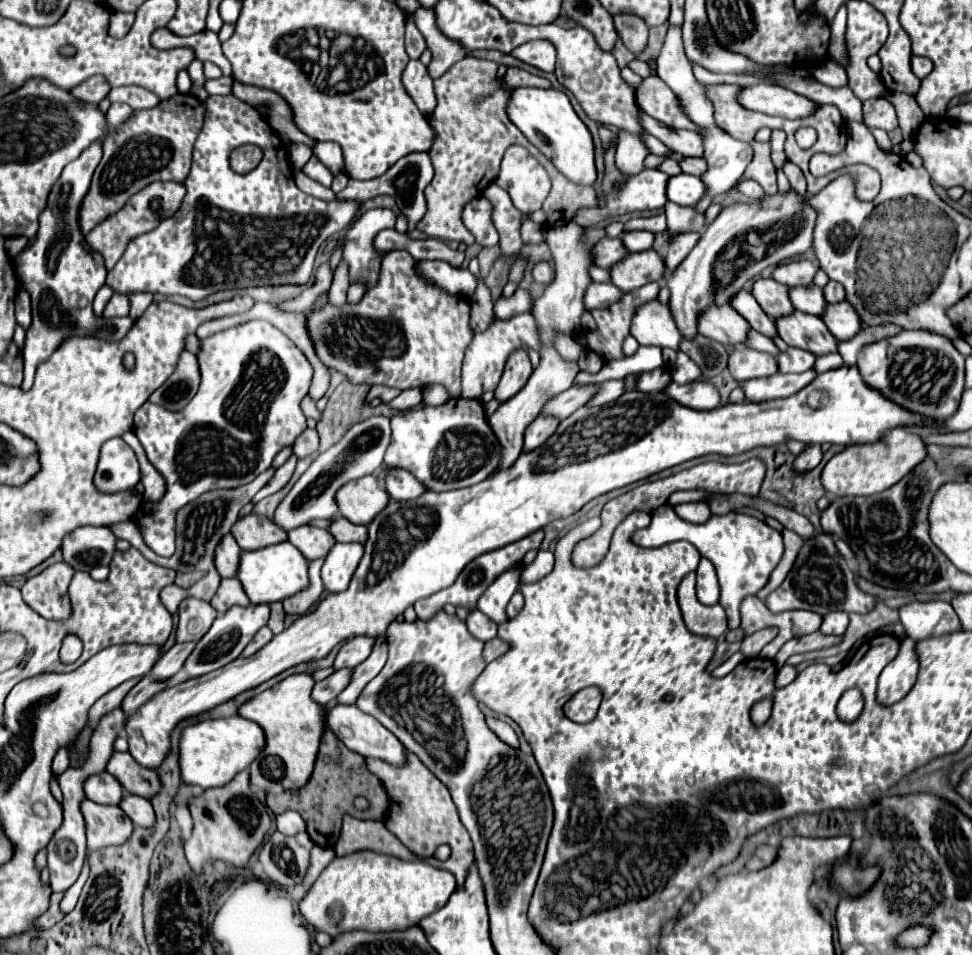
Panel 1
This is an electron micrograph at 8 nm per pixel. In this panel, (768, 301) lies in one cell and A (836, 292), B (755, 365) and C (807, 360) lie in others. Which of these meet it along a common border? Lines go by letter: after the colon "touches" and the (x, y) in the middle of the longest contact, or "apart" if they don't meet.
A: apart
B: apart
C: apart

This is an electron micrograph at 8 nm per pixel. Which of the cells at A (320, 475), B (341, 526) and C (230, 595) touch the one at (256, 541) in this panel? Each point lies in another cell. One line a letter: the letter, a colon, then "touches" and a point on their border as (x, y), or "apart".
A: touches (278, 525)
B: apart
C: apart

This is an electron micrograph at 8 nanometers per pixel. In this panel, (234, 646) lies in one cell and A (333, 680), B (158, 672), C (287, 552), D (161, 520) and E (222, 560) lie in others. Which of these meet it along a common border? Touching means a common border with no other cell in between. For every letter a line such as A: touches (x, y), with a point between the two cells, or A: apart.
A: apart
B: touches (188, 655)
C: touches (259, 603)
D: apart
E: apart

